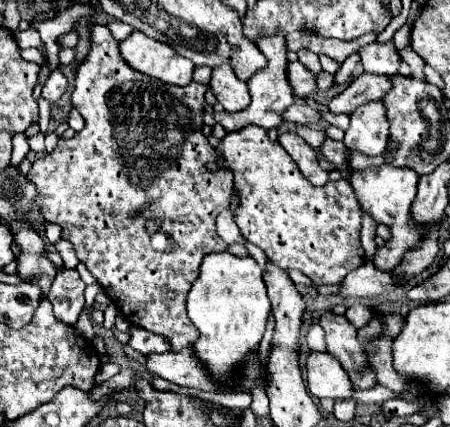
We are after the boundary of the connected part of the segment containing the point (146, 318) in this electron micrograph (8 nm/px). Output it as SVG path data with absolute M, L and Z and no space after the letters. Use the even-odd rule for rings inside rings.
M94 25L92 27L92 49L90 49L86 61L76 71L76 89L72 93L72 103L80 111L80 115L84 117L86 125L72 139L60 139L56 149L52 153L46 153L40 159L36 159L32 169L26 175L32 183L36 183L36 189L40 191L40 195L36 199L36 205L42 209L44 219L48 223L58 223L62 227L62 237L74 245L78 259L86 263L88 271L104 287L108 297L118 305L120 313L128 319L128 323L132 323L136 327L142 327L142 329L148 329L150 333L158 333L158 335L166 337L172 351L180 351L182 347L192 345L198 339L198 335L200 335L200 331L194 327L194 323L190 323L190 319L186 315L186 295L188 295L188 291L190 291L190 287L192 287L196 275L198 275L200 259L204 257L204 253L224 251L226 249L226 243L222 243L222 237L216 233L216 215L220 211L228 209L228 205L230 205L232 171L228 167L220 167L220 169L214 169L214 171L208 169L208 163L220 163L222 155L208 143L208 139L202 133L202 125L204 125L204 93L206 93L206 89L208 89L208 85L196 83L196 81L192 81L186 87L160 83L160 81L156 81L156 79L152 79L152 77L128 67L128 63L124 61L124 57L120 53L120 43L112 37L108 27ZM148 219L154 219L160 225L160 231L170 235L172 251L156 251L150 245L150 235L146 233L146 227L144 227L144 223Z

